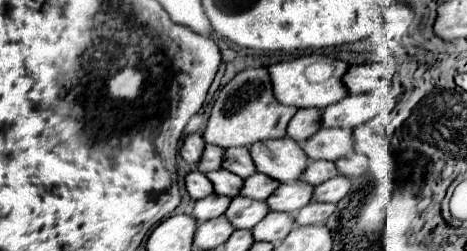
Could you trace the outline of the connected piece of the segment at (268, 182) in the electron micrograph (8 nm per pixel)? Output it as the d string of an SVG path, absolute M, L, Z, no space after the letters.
M253 173L251 177L245 179L243 183L243 189L239 195L243 197L249 197L249 199L259 199L259 201L265 201L275 189L277 189L277 181L263 175L263 173Z

